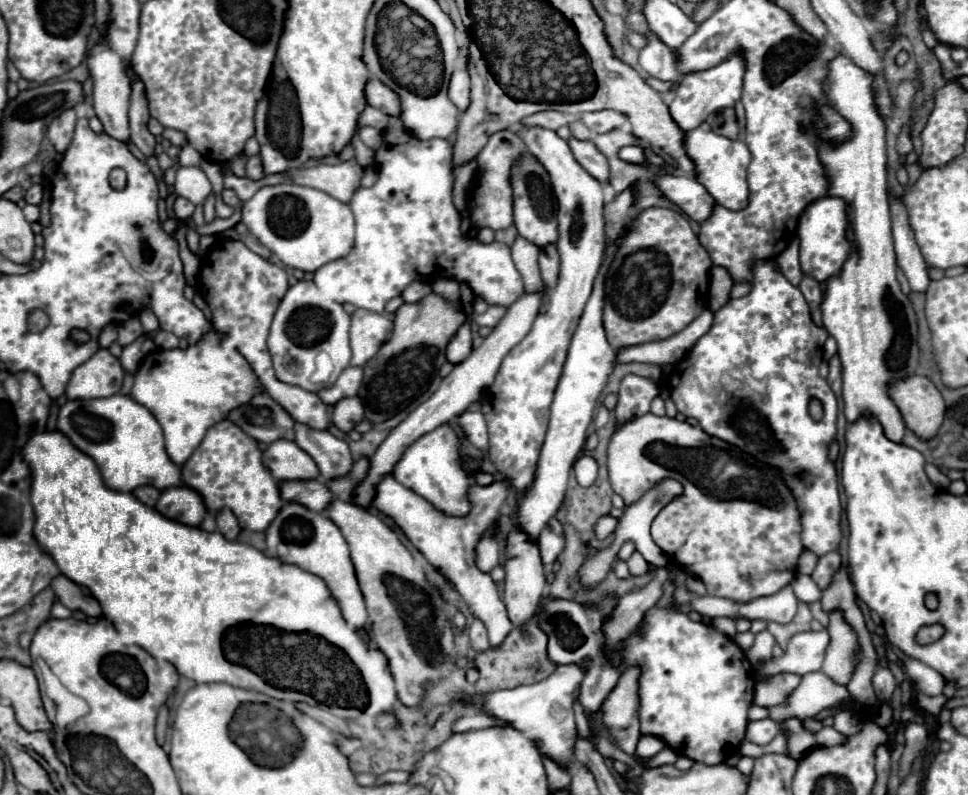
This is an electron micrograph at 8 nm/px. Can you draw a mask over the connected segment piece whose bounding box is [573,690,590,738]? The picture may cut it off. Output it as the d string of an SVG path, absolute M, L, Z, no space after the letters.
M575 690L574 695L577 696L577 700L575 700L575 697L574 697L574 702L573 702L577 733L578 735L580 735L580 737L588 738L590 735L590 728L588 725L587 715L585 714L583 707L580 707L580 708L578 707L579 690L578 690L578 693Z

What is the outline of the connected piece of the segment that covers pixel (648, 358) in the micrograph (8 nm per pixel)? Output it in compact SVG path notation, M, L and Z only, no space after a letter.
M703 310L689 326L681 332L655 342L645 342L637 346L627 346L615 350L615 362L651 362L651 364L677 364L687 350L711 328L713 312Z

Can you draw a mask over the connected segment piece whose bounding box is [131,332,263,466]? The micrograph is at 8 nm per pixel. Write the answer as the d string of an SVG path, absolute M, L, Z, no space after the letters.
M211 332L203 336L203 342L185 350L175 348L149 352L135 372L131 398L157 418L165 434L169 458L177 466L183 466L183 462L187 462L187 458L203 440L207 428L223 420L227 410L249 402L251 394L261 390L263 388L249 362L235 350L235 346L225 344L221 334Z

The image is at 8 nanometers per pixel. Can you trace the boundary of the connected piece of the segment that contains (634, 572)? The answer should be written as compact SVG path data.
M633 552L633 556L627 560L627 566L629 566L631 576L641 576L641 574L645 574L649 570L647 560L639 552Z

